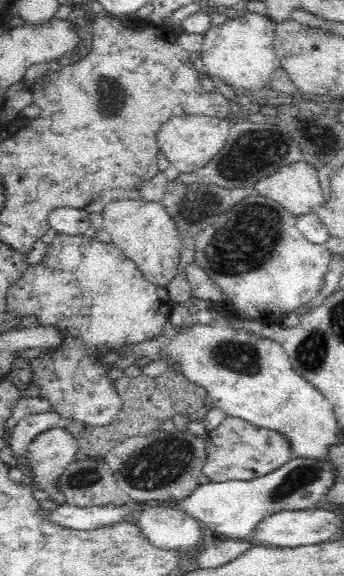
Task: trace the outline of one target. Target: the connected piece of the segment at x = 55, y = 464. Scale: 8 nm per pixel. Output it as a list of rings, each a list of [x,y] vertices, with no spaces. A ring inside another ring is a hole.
[[[63,425],[38,435],[26,454],[32,467],[29,481],[36,489],[45,490],[49,500],[62,505],[66,498],[58,489],[58,478],[76,460],[79,442]]]

